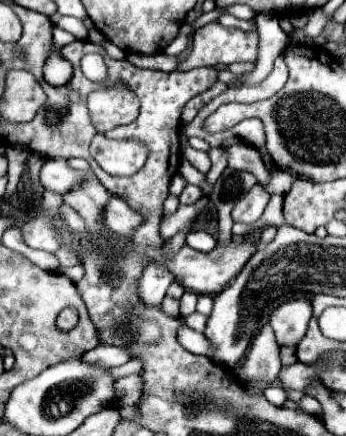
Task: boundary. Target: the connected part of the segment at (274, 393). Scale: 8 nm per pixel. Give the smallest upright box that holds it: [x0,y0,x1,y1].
[263,388,285,406]

